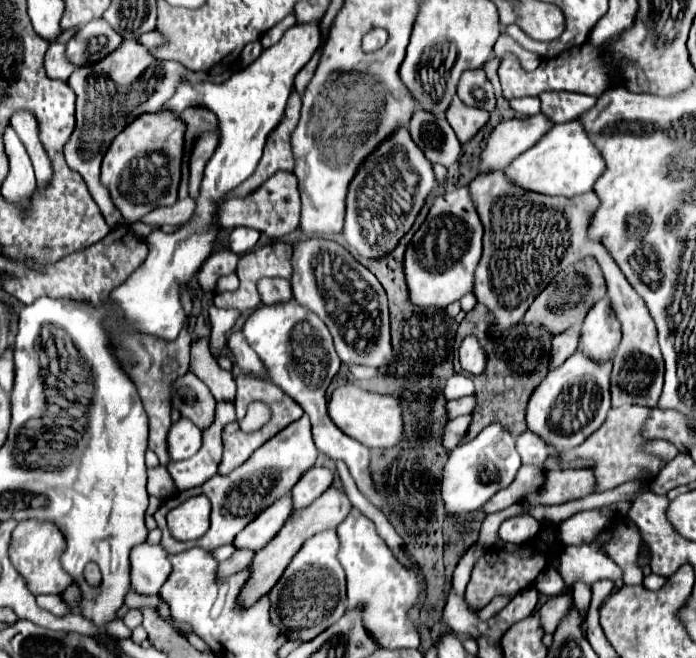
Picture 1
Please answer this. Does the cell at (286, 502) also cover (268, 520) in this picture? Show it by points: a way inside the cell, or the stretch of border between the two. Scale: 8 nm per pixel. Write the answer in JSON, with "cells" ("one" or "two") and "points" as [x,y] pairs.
{"cells":"one","points":[[277,512]]}

